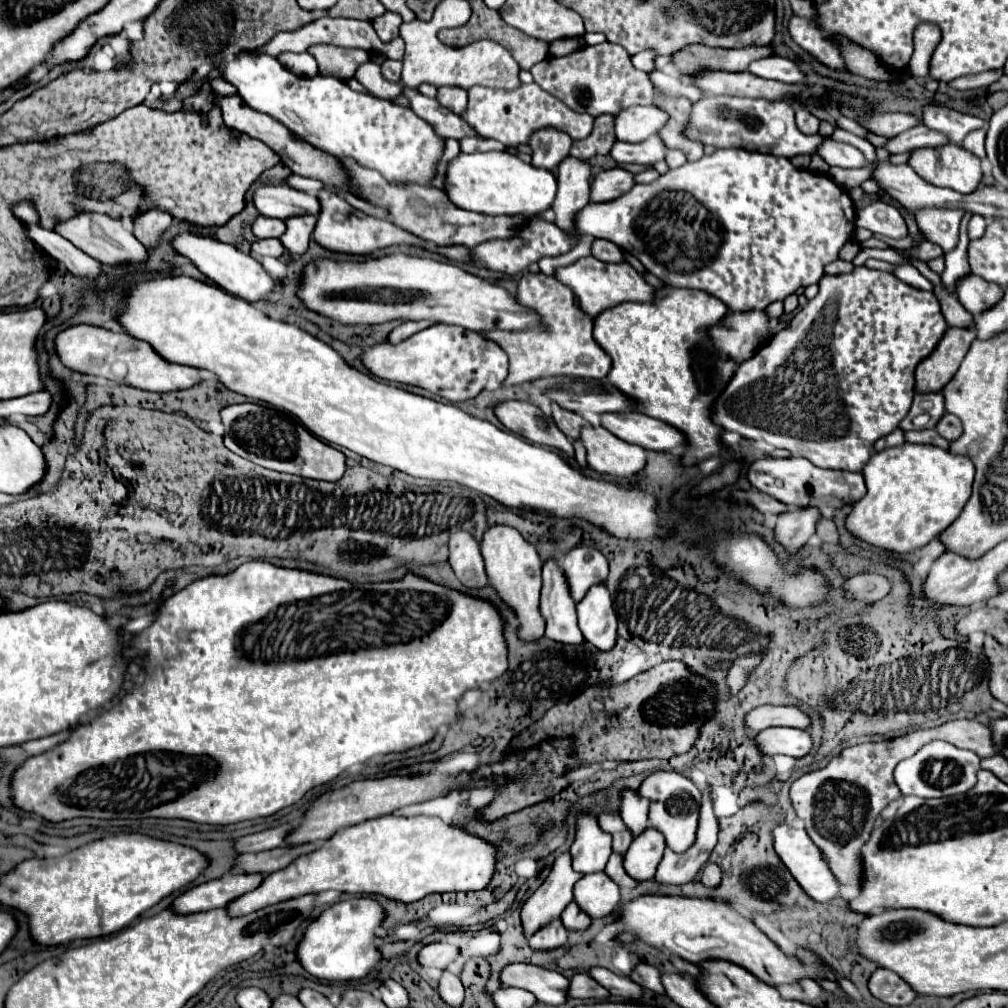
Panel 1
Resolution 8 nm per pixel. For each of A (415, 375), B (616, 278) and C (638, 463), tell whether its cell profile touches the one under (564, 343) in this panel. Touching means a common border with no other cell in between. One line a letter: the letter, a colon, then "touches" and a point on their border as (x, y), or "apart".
A: touches (501, 348)
B: touches (575, 297)
C: apart

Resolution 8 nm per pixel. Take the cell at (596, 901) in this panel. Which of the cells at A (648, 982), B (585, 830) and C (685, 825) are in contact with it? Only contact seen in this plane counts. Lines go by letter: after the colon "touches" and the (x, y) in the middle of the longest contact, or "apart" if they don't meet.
A: apart
B: touches (593, 872)
C: apart

